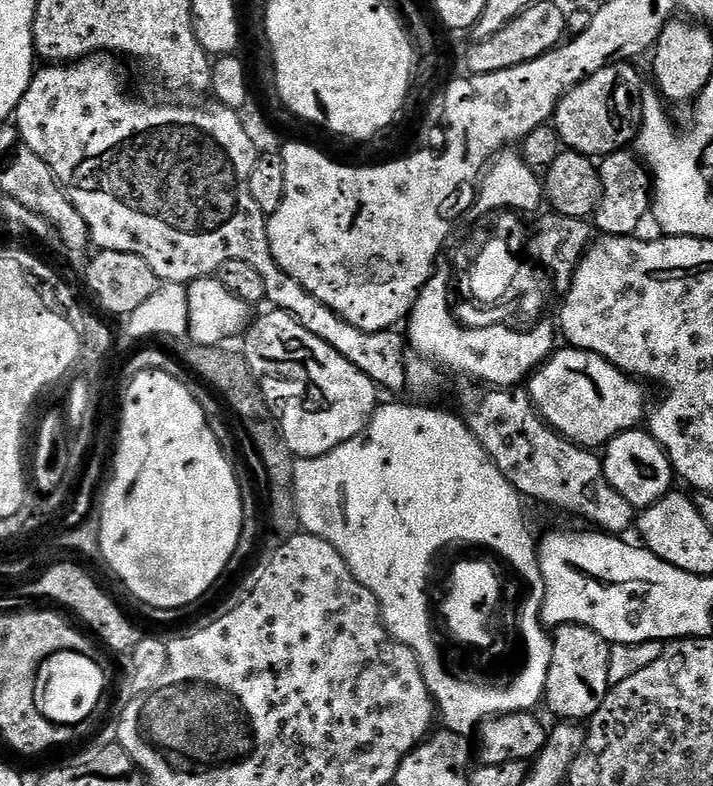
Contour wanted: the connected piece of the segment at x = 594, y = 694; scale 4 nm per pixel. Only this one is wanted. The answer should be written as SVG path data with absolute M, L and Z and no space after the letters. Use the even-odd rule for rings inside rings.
M564 624L552 636L552 661L543 699L554 715L564 722L587 722L602 706L609 690L610 645L594 630L577 624Z

